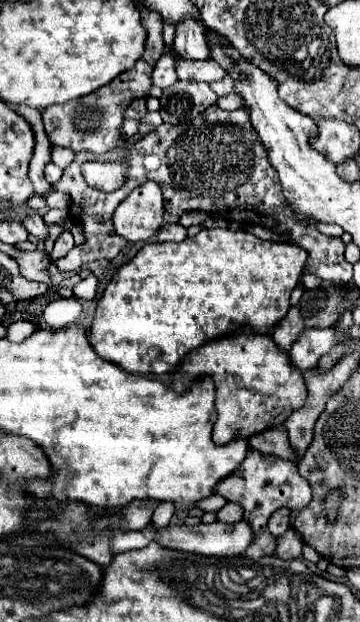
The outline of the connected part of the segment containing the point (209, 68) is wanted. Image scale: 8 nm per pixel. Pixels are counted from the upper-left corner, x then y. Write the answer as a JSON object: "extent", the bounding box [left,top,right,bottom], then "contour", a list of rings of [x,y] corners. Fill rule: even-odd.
{"extent":[168,45,226,83],"contour":[[[172,45],[168,47],[168,51],[176,59],[176,73],[178,73],[178,79],[182,79],[182,81],[206,81],[206,83],[212,83],[212,81],[218,81],[218,79],[222,79],[226,75],[226,71],[214,59],[208,59],[208,61],[184,59],[174,51]]]}

